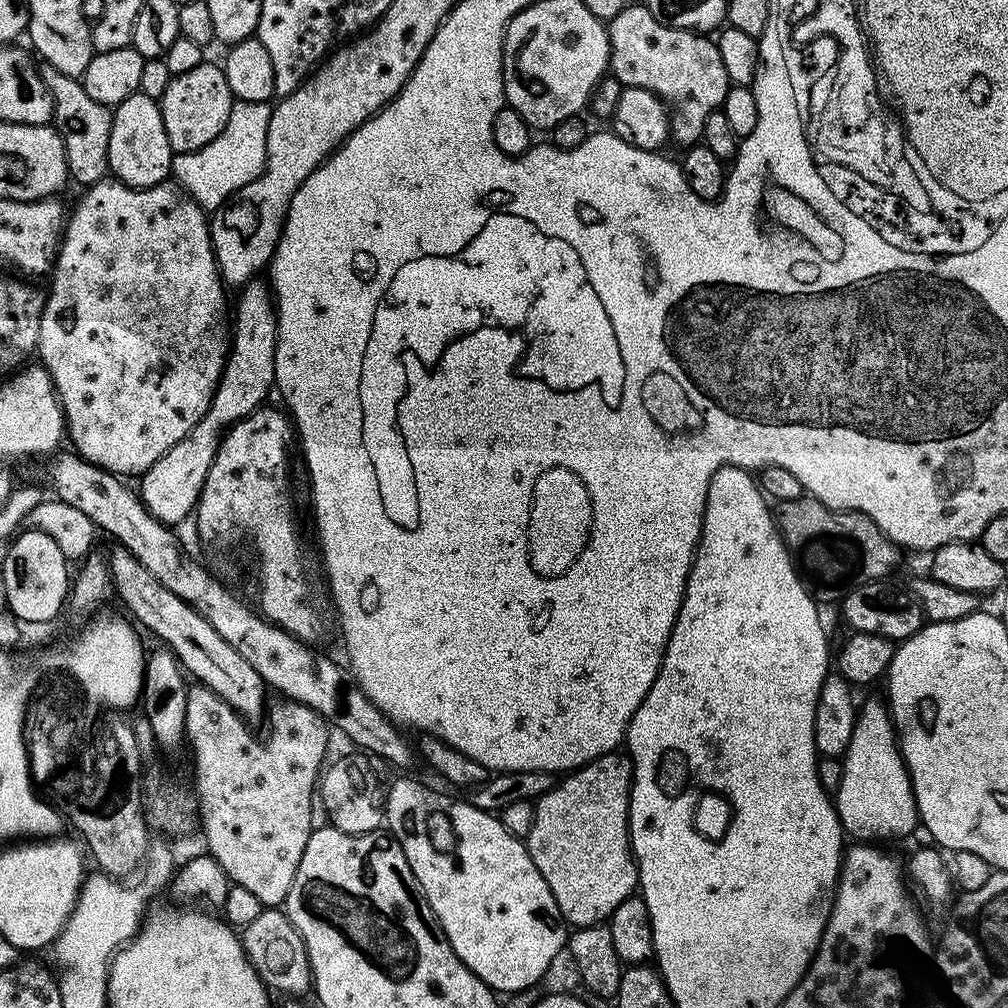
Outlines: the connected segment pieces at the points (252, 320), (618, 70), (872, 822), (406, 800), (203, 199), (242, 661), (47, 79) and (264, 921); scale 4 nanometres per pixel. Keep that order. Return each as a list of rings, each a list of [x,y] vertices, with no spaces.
[[[253,278],[239,292],[236,321],[230,324],[230,347],[226,352],[224,371],[206,414],[182,442],[174,442],[174,446],[170,446],[170,450],[166,450],[166,454],[139,477],[138,495],[148,513],[161,524],[177,526],[193,515],[221,436],[261,407],[276,383],[276,306],[272,289],[260,278]]]
[[[626,6],[616,17],[607,21],[610,57],[610,72],[625,88],[640,87],[650,91],[670,109],[671,139],[683,146],[701,143],[703,127],[714,111],[723,109],[724,99],[729,90],[726,66],[722,62],[722,54],[718,54],[715,39],[692,31],[676,31],[662,22],[656,21],[654,15],[645,6],[632,8]]]
[[[868,700],[859,705],[856,714],[854,734],[850,734],[850,742],[842,757],[844,769],[842,782],[834,793],[836,813],[840,816],[840,824],[845,833],[856,842],[884,842],[880,840],[900,840],[918,828],[916,799],[912,789],[912,780],[908,777],[908,768],[904,765],[900,747],[896,739],[893,725],[885,705],[876,700]]]
[[[396,780],[389,788],[387,786],[384,814],[387,831],[400,843],[400,849],[406,854],[406,862],[410,862],[410,870],[414,870],[414,878],[418,878],[420,889],[423,890],[425,898],[428,899],[434,910],[443,937],[456,951],[462,963],[496,994],[523,992],[531,989],[535,980],[545,979],[548,968],[555,963],[557,956],[561,955],[562,949],[565,947],[566,921],[560,915],[558,906],[554,902],[554,894],[550,894],[550,886],[546,886],[546,878],[542,878],[542,874],[538,874],[538,866],[534,866],[534,862],[530,858],[527,843],[521,837],[510,834],[510,830],[506,830],[506,826],[493,813],[478,810],[467,799],[455,800],[454,797],[447,796],[444,792],[435,792],[434,789],[427,788],[426,785],[419,784],[416,780]]]
[[[236,100],[230,110],[230,118],[226,118],[226,126],[222,126],[222,134],[218,134],[218,138],[214,138],[214,142],[206,142],[206,146],[202,146],[193,152],[178,152],[173,155],[171,175],[174,177],[175,183],[183,188],[191,196],[194,203],[199,208],[204,209],[205,213],[211,214],[217,208],[221,208],[239,188],[254,182],[264,172],[266,130],[270,130],[272,110],[273,105],[269,102]]]
[[[119,546],[113,548],[113,552],[106,556],[110,580],[115,593],[117,590],[125,606],[132,611],[131,619],[141,629],[149,628],[158,639],[165,640],[168,643],[165,644],[167,651],[176,657],[181,669],[189,677],[192,675],[194,679],[201,680],[207,691],[228,703],[239,716],[263,717],[266,712],[266,685],[258,670],[254,670],[254,666],[250,666],[250,662],[246,662],[246,658],[242,658],[242,654],[238,654],[238,650],[234,650],[234,646],[230,646],[230,642],[226,642],[226,638],[222,638],[222,634],[218,634],[218,630],[214,630],[214,626],[210,626],[202,614],[178,598],[178,594],[170,594],[166,586],[157,582],[154,574],[150,574],[150,570],[146,570],[146,566],[142,566],[142,562],[130,554],[130,550]]]
[[[53,64],[39,65],[42,82],[52,95],[52,120],[59,132],[68,163],[68,175],[80,186],[96,184],[109,175],[108,147],[113,109],[102,102],[96,102],[86,94],[81,81],[70,74],[62,74]]]
[[[265,908],[262,914],[258,914],[258,917],[241,931],[240,937],[248,961],[254,966],[266,988],[273,993],[280,992],[292,996],[311,991],[312,968],[309,966],[304,939],[289,922],[283,909]]]

